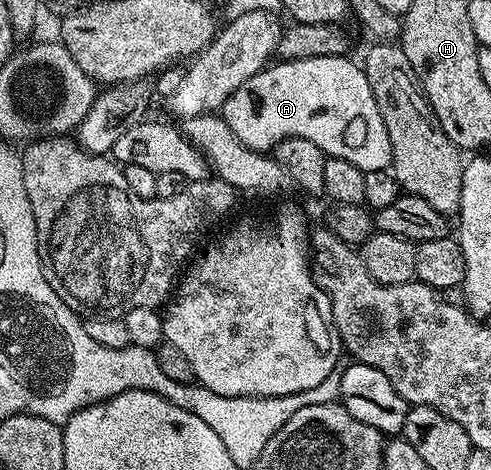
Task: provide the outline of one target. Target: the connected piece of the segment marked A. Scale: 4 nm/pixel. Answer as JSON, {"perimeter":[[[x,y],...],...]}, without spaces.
{"perimeter":[[[316,56],[304,60],[275,61],[252,76],[252,80],[240,84],[240,88],[236,88],[236,92],[232,92],[222,105],[220,116],[228,128],[232,128],[244,144],[248,144],[248,148],[259,152],[273,151],[275,144],[288,136],[304,136],[304,140],[312,140],[312,144],[329,157],[348,160],[348,164],[356,164],[356,168],[361,170],[387,169],[394,160],[388,128],[384,128],[380,108],[376,108],[376,96],[372,96],[372,88],[368,88],[365,69],[348,59],[346,56]]]}

